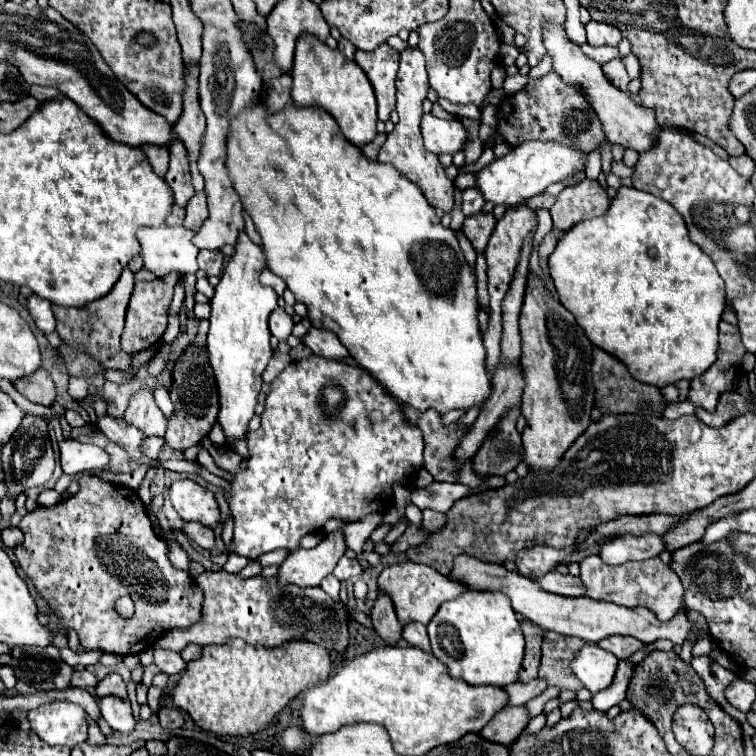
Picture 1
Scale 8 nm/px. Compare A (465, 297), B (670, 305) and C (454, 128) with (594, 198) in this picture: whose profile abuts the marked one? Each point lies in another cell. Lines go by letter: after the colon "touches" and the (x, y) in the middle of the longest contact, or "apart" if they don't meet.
A: apart
B: touches (589, 218)
C: apart

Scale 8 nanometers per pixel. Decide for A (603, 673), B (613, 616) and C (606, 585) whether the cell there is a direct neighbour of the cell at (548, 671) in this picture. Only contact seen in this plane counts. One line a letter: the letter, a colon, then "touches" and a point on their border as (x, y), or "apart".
A: touches (571, 668)
B: touches (566, 635)
C: apart

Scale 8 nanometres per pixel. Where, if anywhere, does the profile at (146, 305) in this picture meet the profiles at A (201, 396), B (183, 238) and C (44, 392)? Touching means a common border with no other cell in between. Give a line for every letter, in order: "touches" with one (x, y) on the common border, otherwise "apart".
A: apart
B: touches (169, 272)
C: apart

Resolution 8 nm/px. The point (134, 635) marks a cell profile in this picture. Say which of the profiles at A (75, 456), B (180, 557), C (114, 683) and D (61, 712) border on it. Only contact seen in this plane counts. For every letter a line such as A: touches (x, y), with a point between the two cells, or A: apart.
A: touches (88, 472)
B: touches (170, 559)
C: apart
D: apart

